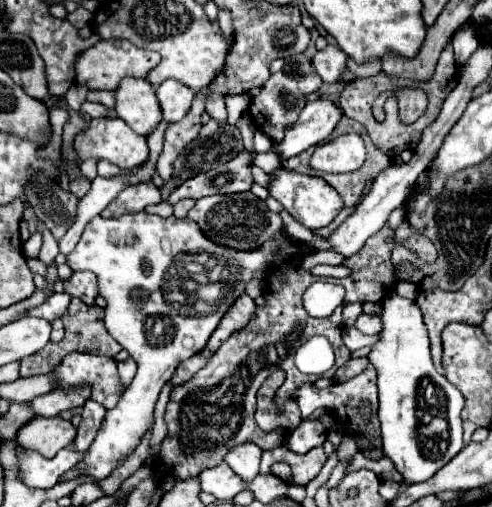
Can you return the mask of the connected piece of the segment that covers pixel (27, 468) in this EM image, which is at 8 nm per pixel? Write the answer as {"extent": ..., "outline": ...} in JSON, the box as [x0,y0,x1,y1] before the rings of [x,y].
{"extent":[17,444,85,488],"outline":[[[21,444],[17,448],[17,478],[27,484],[29,488],[53,488],[61,474],[73,468],[85,452],[59,452],[55,458],[45,458],[35,450],[23,448]]]}

